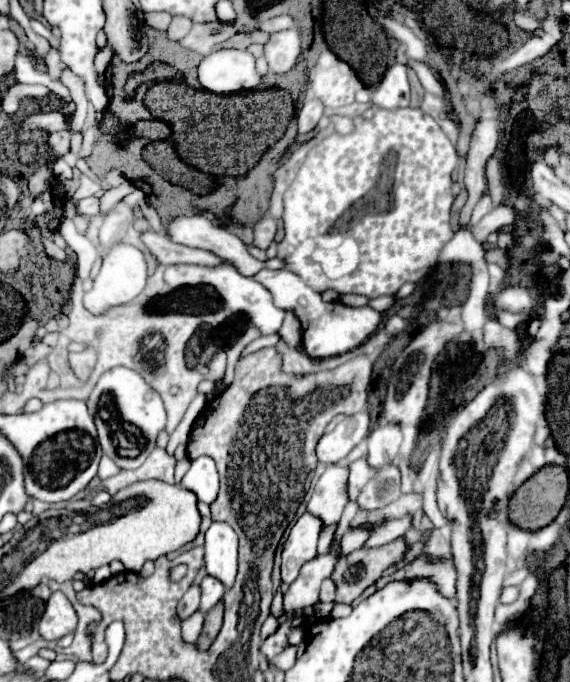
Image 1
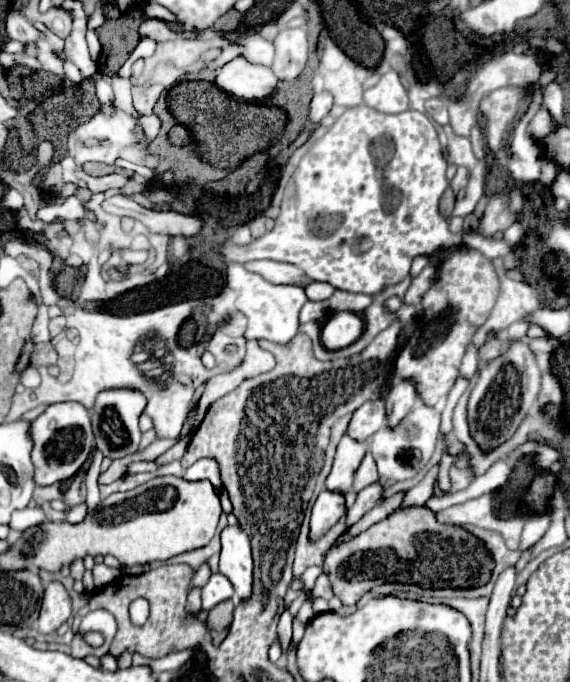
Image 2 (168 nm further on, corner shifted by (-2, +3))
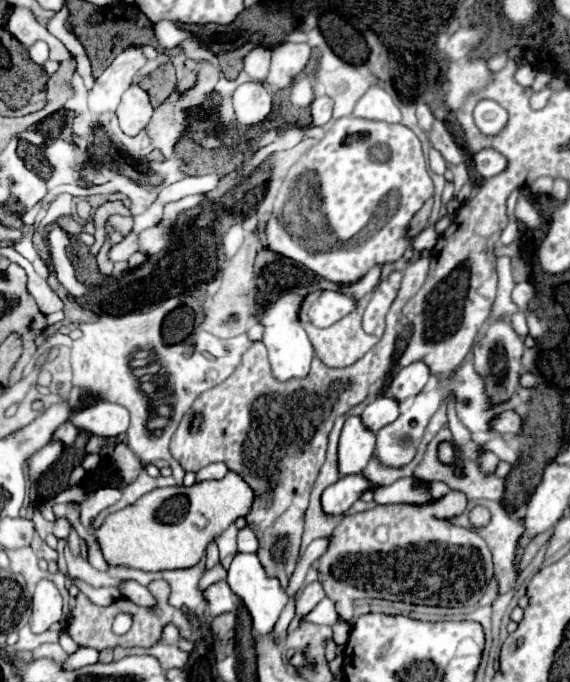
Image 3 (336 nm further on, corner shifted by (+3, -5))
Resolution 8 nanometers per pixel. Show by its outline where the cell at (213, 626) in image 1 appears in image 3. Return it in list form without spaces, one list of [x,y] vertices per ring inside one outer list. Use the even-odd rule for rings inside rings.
[[[235,613],[219,615],[211,621],[213,651],[217,659],[225,659],[235,649]]]

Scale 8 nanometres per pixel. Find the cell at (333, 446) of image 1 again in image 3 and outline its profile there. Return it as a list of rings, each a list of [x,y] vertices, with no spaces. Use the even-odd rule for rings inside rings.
[[[379,395],[373,399],[373,403],[365,407],[361,417],[371,431],[379,431],[381,427],[393,423],[399,417],[399,401],[389,395]]]

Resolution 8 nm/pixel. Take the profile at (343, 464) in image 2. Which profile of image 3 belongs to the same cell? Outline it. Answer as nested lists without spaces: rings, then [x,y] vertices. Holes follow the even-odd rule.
[[[349,415],[339,439],[339,473],[355,475],[361,473],[375,451],[375,433],[367,429],[361,417]]]

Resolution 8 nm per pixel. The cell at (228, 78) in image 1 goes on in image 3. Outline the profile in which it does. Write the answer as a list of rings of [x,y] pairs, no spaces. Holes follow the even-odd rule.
[[[243,83],[233,93],[233,107],[245,129],[261,125],[271,113],[271,93],[259,83]]]

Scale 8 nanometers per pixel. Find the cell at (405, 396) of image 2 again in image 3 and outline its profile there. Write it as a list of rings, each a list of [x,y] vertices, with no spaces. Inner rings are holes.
[[[413,361],[411,365],[401,367],[395,373],[395,377],[393,377],[391,385],[389,385],[389,393],[397,401],[403,401],[409,395],[417,395],[425,387],[425,383],[429,381],[429,377],[431,377],[429,367],[423,361]]]

